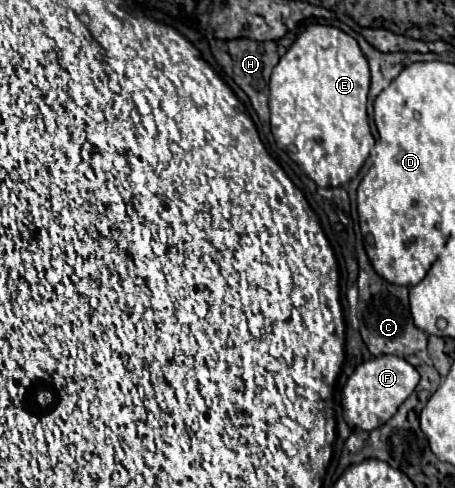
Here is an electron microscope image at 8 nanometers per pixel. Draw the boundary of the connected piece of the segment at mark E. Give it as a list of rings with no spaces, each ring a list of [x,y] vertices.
[[[309,25],[275,65],[269,81],[270,126],[275,143],[317,186],[347,184],[371,155],[367,93],[367,59],[359,43],[335,27]]]

